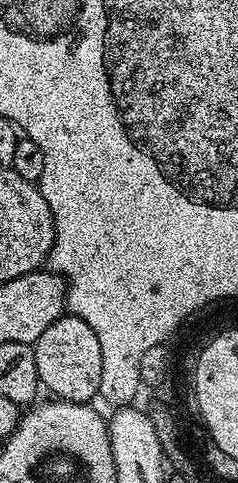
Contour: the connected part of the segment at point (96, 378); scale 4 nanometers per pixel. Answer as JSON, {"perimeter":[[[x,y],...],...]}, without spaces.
{"perimeter":[[[66,314],[60,316],[39,338],[32,344],[33,353],[35,354],[35,367],[39,370],[39,378],[43,385],[44,391],[52,394],[58,400],[70,400],[76,404],[87,404],[100,393],[101,379],[103,378],[103,354],[99,351],[99,338],[83,318]]]}

